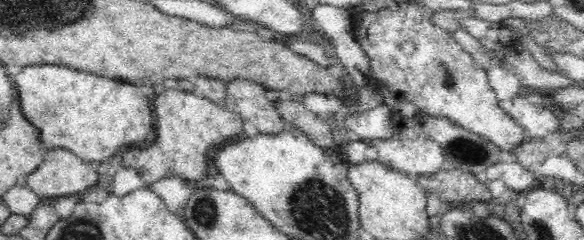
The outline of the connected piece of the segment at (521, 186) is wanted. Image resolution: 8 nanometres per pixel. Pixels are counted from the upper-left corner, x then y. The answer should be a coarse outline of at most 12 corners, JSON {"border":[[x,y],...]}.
{"border":[[520,162],[495,163],[479,177],[504,181],[508,193],[541,183]]}

